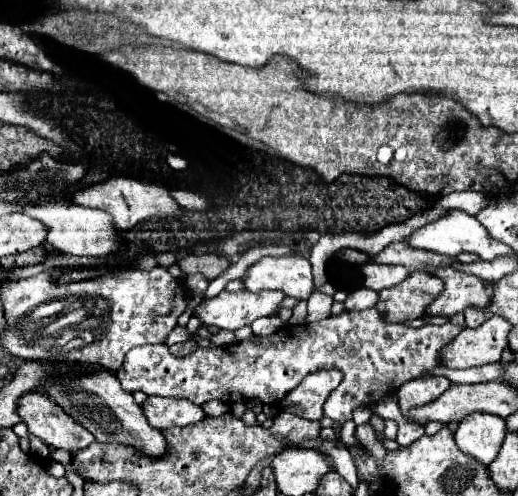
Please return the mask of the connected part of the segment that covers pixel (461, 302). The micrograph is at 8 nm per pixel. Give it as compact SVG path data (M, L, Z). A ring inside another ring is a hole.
M454 266L430 268L428 272L444 282L444 290L426 308L428 316L454 316L466 308L488 308L490 296L478 276L466 274Z

